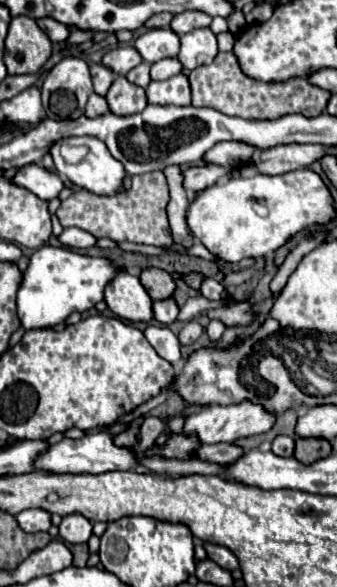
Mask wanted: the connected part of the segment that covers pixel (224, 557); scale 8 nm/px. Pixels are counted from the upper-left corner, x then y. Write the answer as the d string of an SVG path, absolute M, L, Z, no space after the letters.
M204 543L204 549L208 553L208 559L212 559L214 563L218 563L222 569L228 569L228 571L238 569L238 559L226 547L214 545L214 543Z

